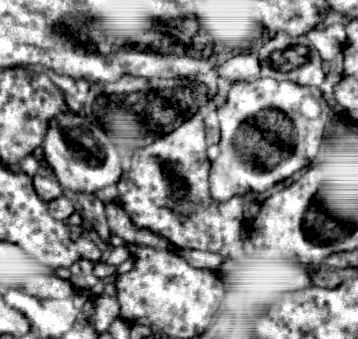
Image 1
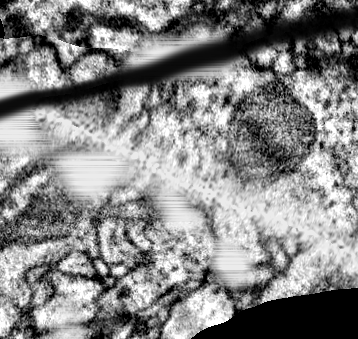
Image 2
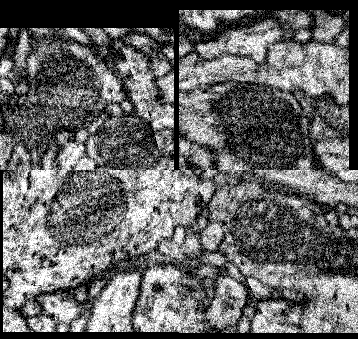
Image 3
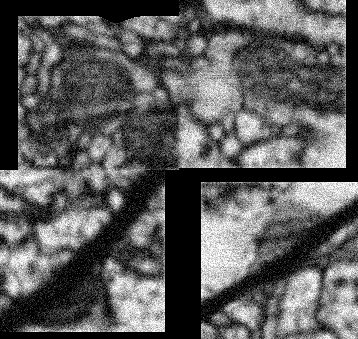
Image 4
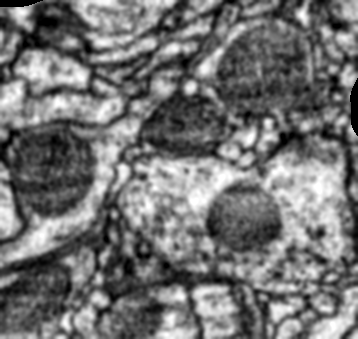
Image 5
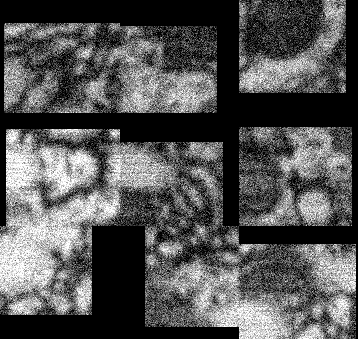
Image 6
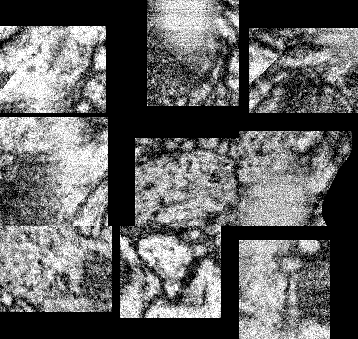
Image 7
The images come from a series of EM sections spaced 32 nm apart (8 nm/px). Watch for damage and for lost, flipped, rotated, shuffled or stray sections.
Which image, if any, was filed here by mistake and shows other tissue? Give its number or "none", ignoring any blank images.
1

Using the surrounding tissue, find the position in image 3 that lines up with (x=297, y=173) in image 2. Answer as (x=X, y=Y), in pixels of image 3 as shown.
(x=62, y=251)

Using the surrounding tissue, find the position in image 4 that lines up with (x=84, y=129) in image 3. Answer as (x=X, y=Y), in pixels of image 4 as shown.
(x=112, y=121)

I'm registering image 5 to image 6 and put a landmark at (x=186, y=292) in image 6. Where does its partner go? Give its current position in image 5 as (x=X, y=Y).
(x=268, y=188)

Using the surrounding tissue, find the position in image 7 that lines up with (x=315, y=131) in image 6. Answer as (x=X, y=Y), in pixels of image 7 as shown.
(x=60, y=280)

